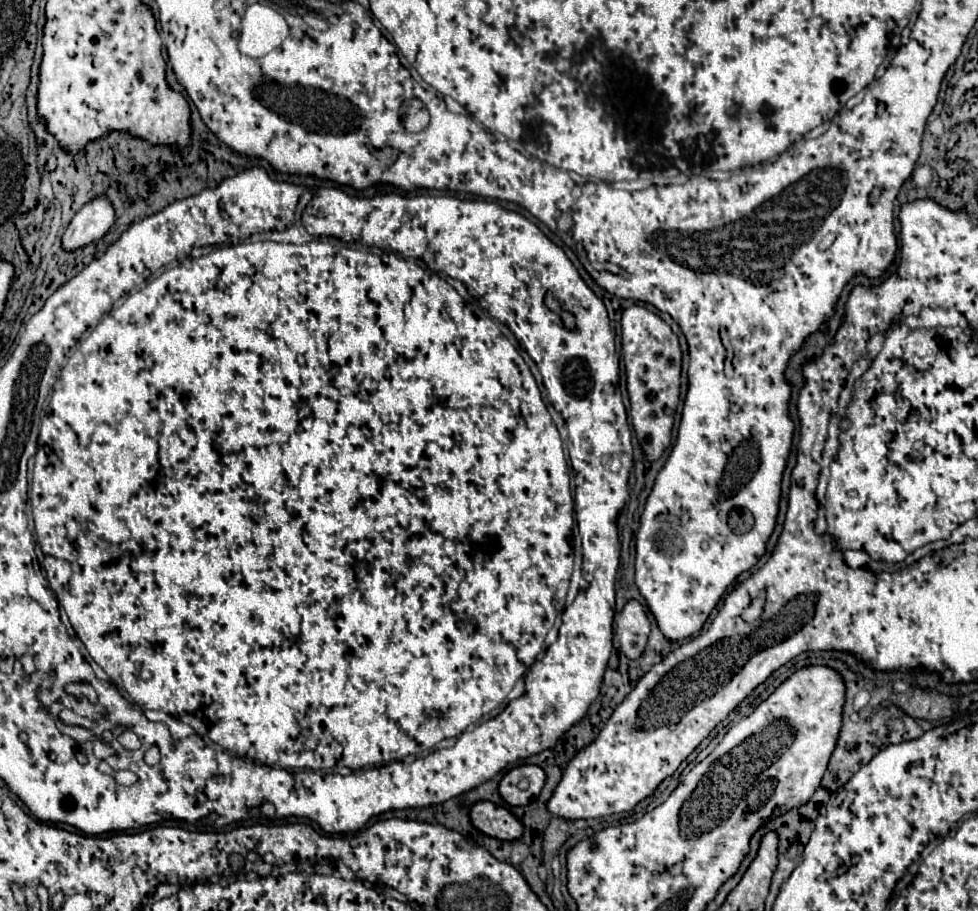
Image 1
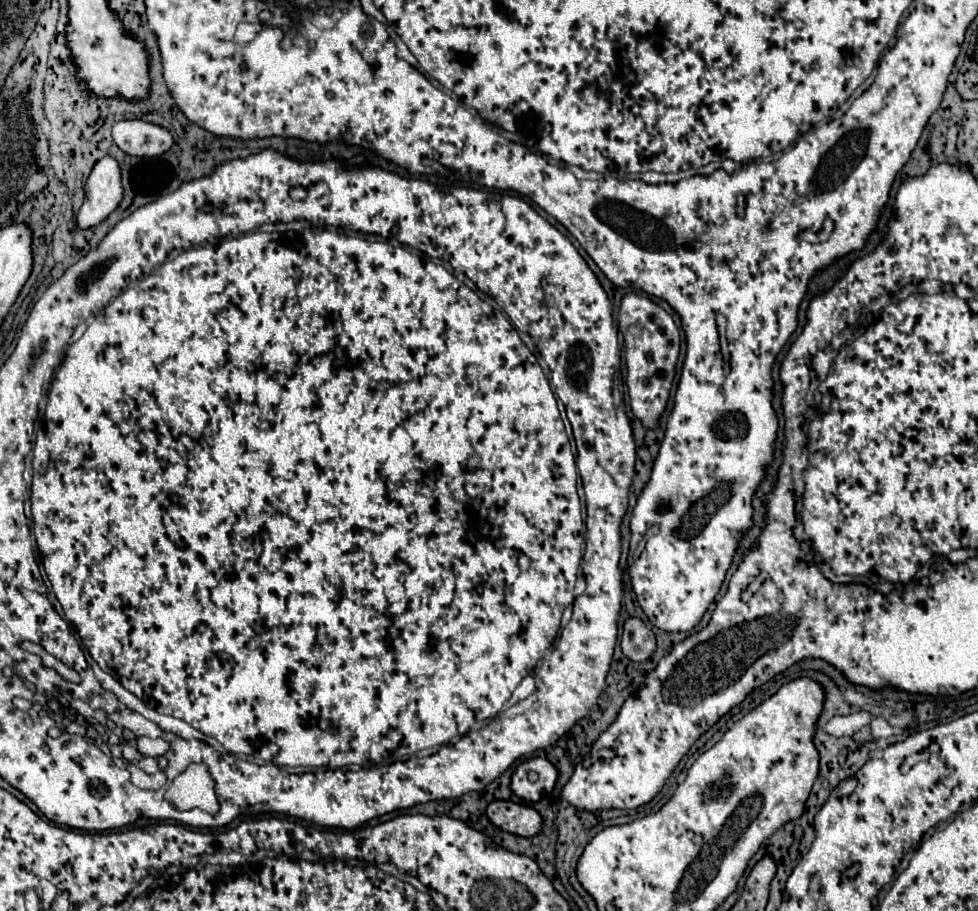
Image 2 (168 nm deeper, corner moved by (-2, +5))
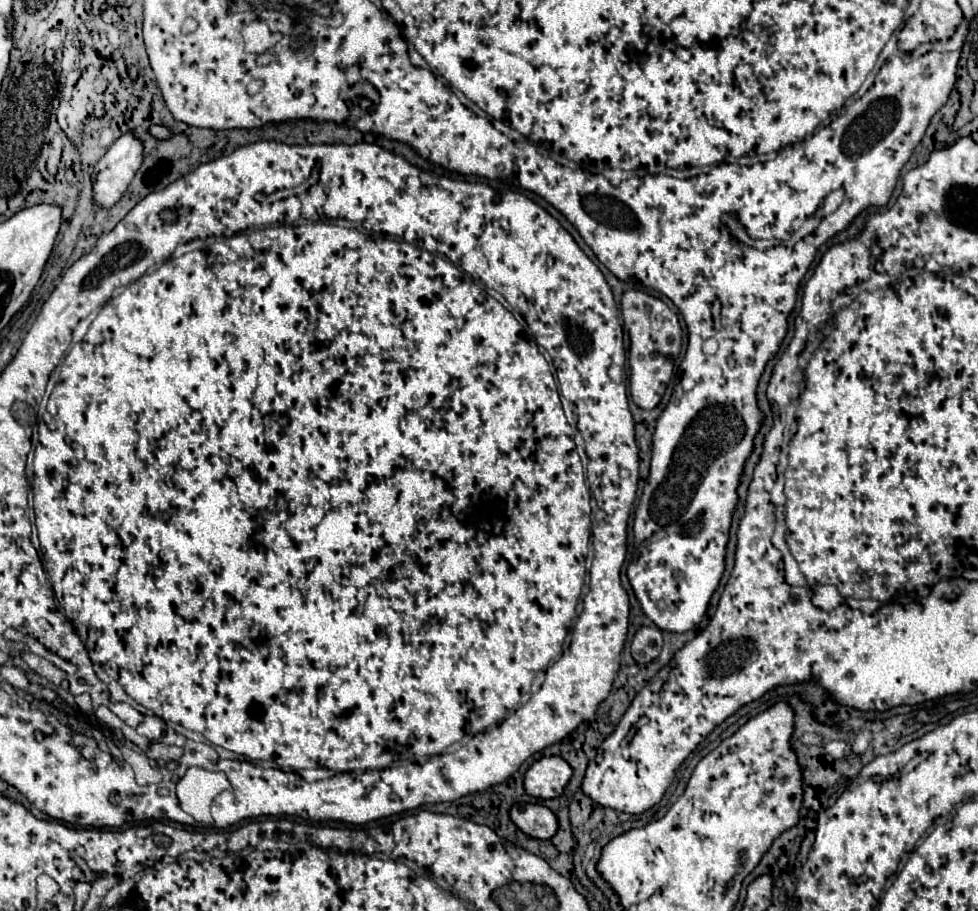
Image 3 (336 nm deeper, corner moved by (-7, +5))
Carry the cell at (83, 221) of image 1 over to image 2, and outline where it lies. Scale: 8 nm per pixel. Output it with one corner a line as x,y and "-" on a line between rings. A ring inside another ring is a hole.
101,158
85,184
85,200
77,214
77,226
87,230
101,224
119,206
121,198
119,164
115,158

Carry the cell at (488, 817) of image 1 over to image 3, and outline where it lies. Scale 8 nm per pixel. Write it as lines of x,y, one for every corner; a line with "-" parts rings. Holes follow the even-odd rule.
516,804
510,810
512,822
528,836
548,840
558,832
558,818
542,804

